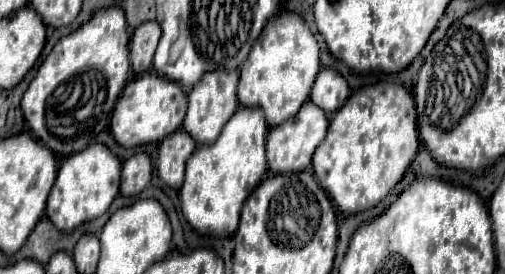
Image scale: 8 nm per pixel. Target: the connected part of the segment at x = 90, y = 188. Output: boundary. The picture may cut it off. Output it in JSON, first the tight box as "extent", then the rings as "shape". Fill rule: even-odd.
{"extent":[46,143,120,233],"shape":[[[92,143],[86,151],[66,159],[58,171],[46,205],[46,217],[52,225],[62,233],[72,233],[82,223],[106,213],[120,189],[120,167],[118,157],[102,143]]]}

